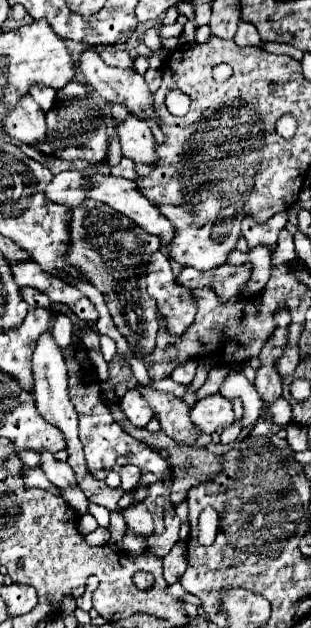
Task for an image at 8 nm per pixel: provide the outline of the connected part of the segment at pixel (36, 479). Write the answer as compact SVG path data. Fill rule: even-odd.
M24 467L22 471L24 471L24 481L30 487L40 487L40 489L50 491L58 497L61 496L59 488L55 488L40 467Z

